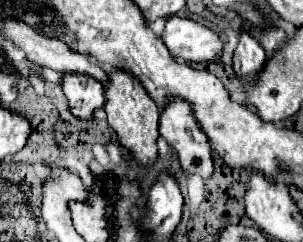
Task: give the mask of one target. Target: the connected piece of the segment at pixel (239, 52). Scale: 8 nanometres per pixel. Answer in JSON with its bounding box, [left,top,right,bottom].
[234,30,266,76]

